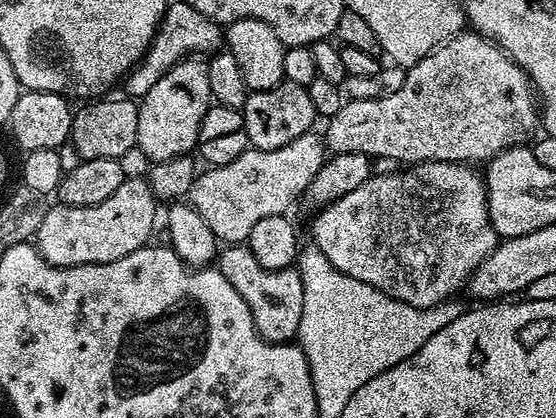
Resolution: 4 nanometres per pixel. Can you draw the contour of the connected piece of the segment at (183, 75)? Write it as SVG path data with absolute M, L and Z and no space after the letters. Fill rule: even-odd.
M192 56L178 62L144 98L138 99L139 119L137 120L137 140L135 144L145 152L152 162L173 160L190 155L199 145L201 120L212 106L209 92L209 72L207 62Z

